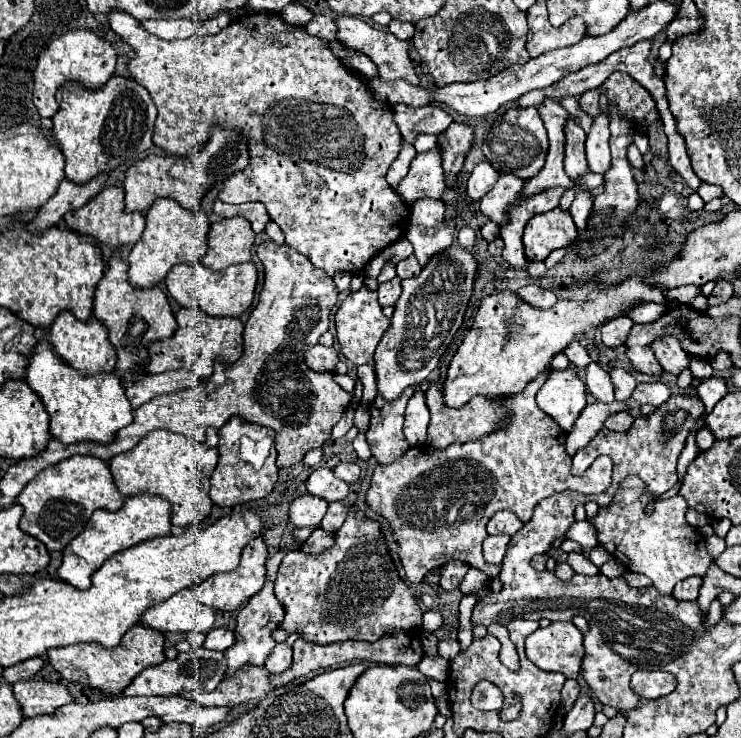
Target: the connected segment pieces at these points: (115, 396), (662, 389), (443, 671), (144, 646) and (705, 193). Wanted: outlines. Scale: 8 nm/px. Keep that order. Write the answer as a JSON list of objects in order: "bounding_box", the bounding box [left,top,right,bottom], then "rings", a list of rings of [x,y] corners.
[{"bounding_box":[25,336,133,444],"rings":[[[45,336],[39,340],[33,360],[29,364],[25,382],[29,388],[41,398],[49,418],[51,418],[51,436],[63,444],[75,442],[99,442],[109,444],[115,440],[115,434],[133,422],[131,404],[125,396],[125,388],[119,384],[119,378],[111,374],[85,378],[75,372],[75,368],[67,368],[51,350]]]},{"bounding_box":[633,382,669,406],"rings":[[[651,382],[651,384],[637,384],[635,392],[633,392],[633,400],[637,404],[653,404],[653,406],[661,406],[669,400],[669,388],[663,382]]]},{"bounding_box":[418,656,449,682],"rings":[[[424,656],[419,663],[418,668],[427,678],[433,678],[439,682],[446,682],[447,669],[449,671],[449,661],[441,656]]]},{"bounding_box":[49,624,165,696],"rings":[[[141,624],[133,626],[125,632],[123,640],[115,648],[99,648],[99,644],[73,644],[65,648],[51,648],[49,662],[51,666],[71,684],[79,684],[83,688],[95,688],[99,692],[119,696],[137,674],[141,674],[149,666],[157,666],[165,662],[165,646],[163,634],[151,632]]]},{"bounding_box":[697,184,725,202],"rings":[[[701,184],[701,188],[697,190],[697,194],[699,194],[705,202],[709,202],[709,200],[713,200],[713,198],[725,198],[723,190],[721,190],[719,186],[713,186],[713,184]]]}]

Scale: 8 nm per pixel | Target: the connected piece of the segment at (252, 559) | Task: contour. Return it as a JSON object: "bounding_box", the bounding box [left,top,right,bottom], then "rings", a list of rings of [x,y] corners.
{"bounding_box":[195,536,269,612],"rings":[[[259,536],[255,540],[251,540],[247,544],[247,548],[243,550],[241,554],[241,564],[235,572],[229,572],[229,574],[219,574],[219,576],[211,576],[211,580],[205,580],[203,584],[195,586],[195,592],[197,592],[197,600],[205,606],[211,606],[215,610],[221,610],[221,612],[233,612],[233,610],[239,610],[253,594],[257,594],[261,588],[263,588],[263,582],[265,582],[265,560],[269,558],[267,554],[267,546],[265,546],[265,540]]]}

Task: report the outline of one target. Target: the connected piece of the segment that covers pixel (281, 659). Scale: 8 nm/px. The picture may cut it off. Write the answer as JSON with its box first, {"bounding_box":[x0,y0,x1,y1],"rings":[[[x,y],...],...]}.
{"bounding_box":[265,644,291,672],"rings":[[[277,644],[271,650],[271,656],[265,660],[265,666],[269,672],[283,672],[291,664],[291,646],[289,644]]]}

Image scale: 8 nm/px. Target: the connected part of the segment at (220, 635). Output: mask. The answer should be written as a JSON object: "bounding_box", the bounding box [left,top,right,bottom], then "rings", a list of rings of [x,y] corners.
{"bounding_box":[205,628,235,650],"rings":[[[217,628],[217,630],[207,632],[205,646],[211,650],[227,650],[233,644],[235,644],[235,632],[231,632],[227,628]]]}

